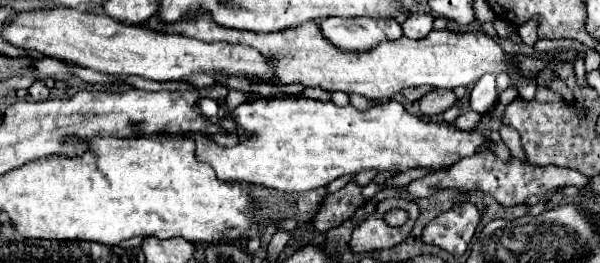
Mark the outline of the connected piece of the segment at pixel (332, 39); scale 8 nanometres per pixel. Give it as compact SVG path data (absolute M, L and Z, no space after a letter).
M329 17L321 21L319 29L331 45L345 49L345 53L365 53L381 41L395 41L403 35L397 19L381 17Z

